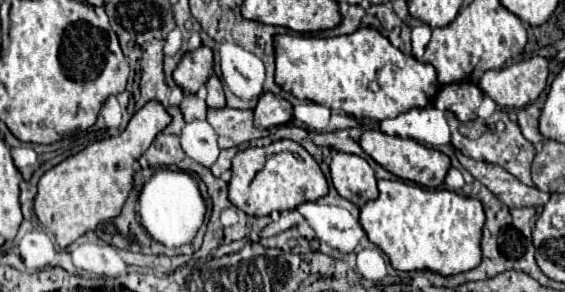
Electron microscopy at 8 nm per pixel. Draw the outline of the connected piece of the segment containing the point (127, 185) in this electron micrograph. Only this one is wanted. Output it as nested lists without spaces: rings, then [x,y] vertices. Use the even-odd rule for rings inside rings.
[[[147,102],[141,110],[137,110],[133,114],[133,118],[129,120],[127,128],[119,134],[119,136],[111,136],[105,140],[97,140],[93,144],[89,144],[85,150],[65,158],[61,164],[53,166],[51,170],[47,170],[41,180],[39,180],[39,192],[35,196],[35,214],[39,218],[39,222],[45,226],[45,230],[53,232],[57,244],[61,248],[67,248],[69,244],[73,244],[79,236],[83,236],[89,230],[95,230],[99,222],[117,218],[117,214],[121,214],[121,208],[133,188],[133,168],[131,164],[151,146],[153,138],[171,122],[171,116],[167,114],[167,110],[163,108],[163,104],[159,102]]]

